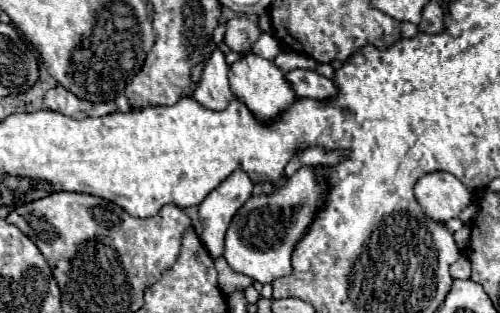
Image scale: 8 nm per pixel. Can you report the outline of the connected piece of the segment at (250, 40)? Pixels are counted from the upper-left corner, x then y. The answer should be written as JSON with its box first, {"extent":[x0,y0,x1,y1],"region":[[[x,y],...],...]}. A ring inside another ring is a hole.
{"extent":[224,16,262,52],"region":[[[238,16],[230,22],[226,22],[224,42],[234,52],[248,52],[248,48],[260,38],[260,34],[262,34],[260,28],[252,20],[248,20],[246,16]]]}

